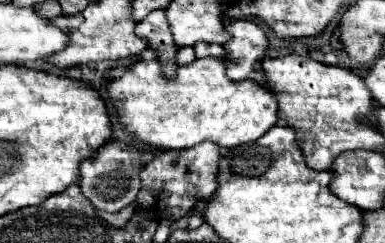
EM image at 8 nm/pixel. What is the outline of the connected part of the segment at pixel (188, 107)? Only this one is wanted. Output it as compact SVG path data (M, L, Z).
M201 58L179 66L171 80L161 74L157 60L139 60L121 78L111 80L107 90L121 116L123 130L131 134L133 144L145 148L185 150L209 140L227 150L261 138L277 122L275 96L253 80L227 80L223 58Z

